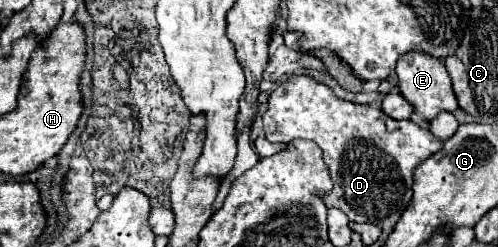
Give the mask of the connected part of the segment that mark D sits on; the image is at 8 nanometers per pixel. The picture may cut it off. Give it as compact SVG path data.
M292 76L284 84L280 84L268 98L268 110L262 114L264 134L270 142L292 142L296 138L314 140L320 150L326 166L330 168L330 176L334 188L328 196L324 196L324 204L328 208L340 208L352 222L370 222L380 228L394 226L406 204L412 198L412 172L414 168L430 158L434 152L442 148L442 140L430 134L426 128L420 128L412 120L392 120L380 108L368 104L354 104L340 100L332 94L324 84L314 82L310 76Z

